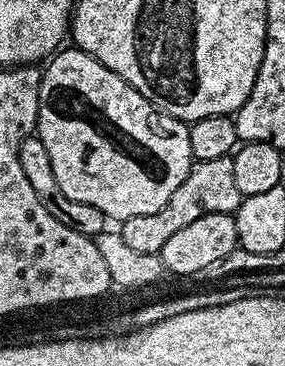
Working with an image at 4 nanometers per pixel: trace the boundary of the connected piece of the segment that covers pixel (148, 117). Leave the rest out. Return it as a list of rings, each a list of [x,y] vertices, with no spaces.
[[[58,49],[44,67],[35,131],[47,148],[63,196],[99,208],[109,220],[159,212],[194,164],[189,126],[156,110],[95,56],[65,49]]]

